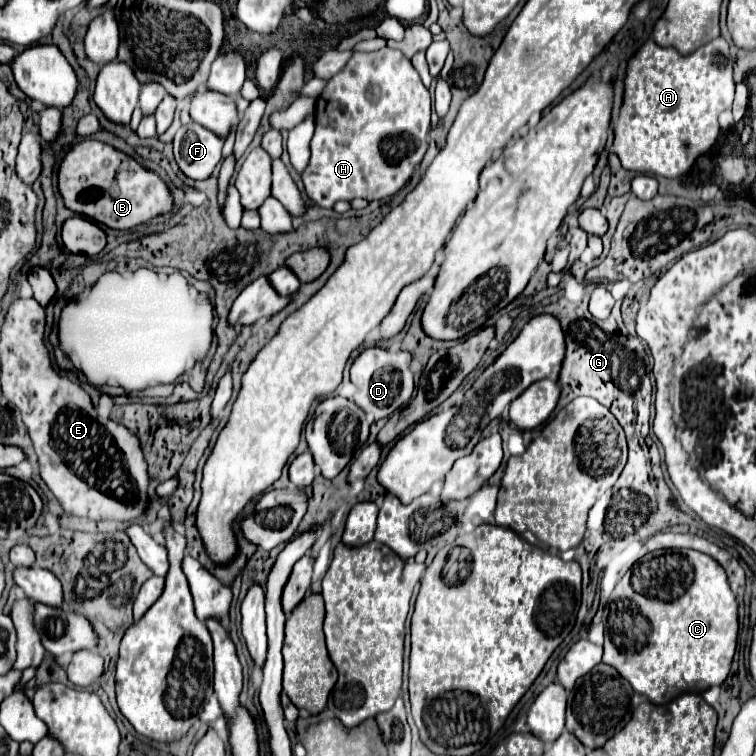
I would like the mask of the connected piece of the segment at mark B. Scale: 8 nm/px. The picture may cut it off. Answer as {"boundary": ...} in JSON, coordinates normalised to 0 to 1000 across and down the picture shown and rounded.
{"boundary":[[[127,185],[101,188],[82,206],[77,220],[77,254],[82,257],[85,272],[95,280],[156,304],[190,296],[228,275],[222,246],[206,230],[190,225],[153,196]]]}

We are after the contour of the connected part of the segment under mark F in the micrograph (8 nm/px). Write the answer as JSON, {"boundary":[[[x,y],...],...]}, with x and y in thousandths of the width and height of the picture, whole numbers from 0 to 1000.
{"boundary":[[[243,164],[230,180],[230,209],[243,233],[254,238],[272,238],[280,233],[288,214],[294,214],[294,185],[280,180],[265,164]]]}

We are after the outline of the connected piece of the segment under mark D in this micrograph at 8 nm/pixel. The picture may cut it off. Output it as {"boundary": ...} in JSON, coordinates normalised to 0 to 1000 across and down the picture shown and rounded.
{"boundary":[[[492,458],[479,463],[463,487],[463,503],[471,511],[468,532],[484,545],[489,558],[497,558],[503,553],[513,553],[521,545],[532,542],[548,519],[548,503],[545,503],[545,489],[542,489],[545,468],[537,463],[516,466],[503,458]]]}

